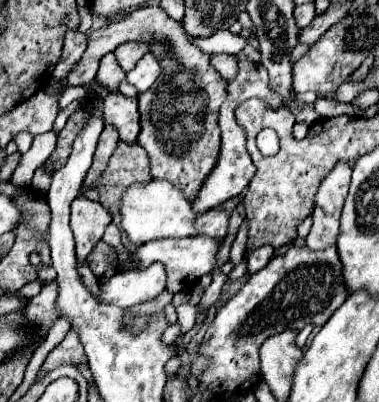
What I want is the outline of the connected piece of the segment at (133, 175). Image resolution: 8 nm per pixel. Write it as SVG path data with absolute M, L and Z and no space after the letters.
M118 144L118 150L110 158L108 168L104 170L102 178L96 182L96 190L100 192L100 204L106 206L112 216L118 216L120 198L124 190L136 182L150 182L150 166L148 156L142 146L138 144Z

